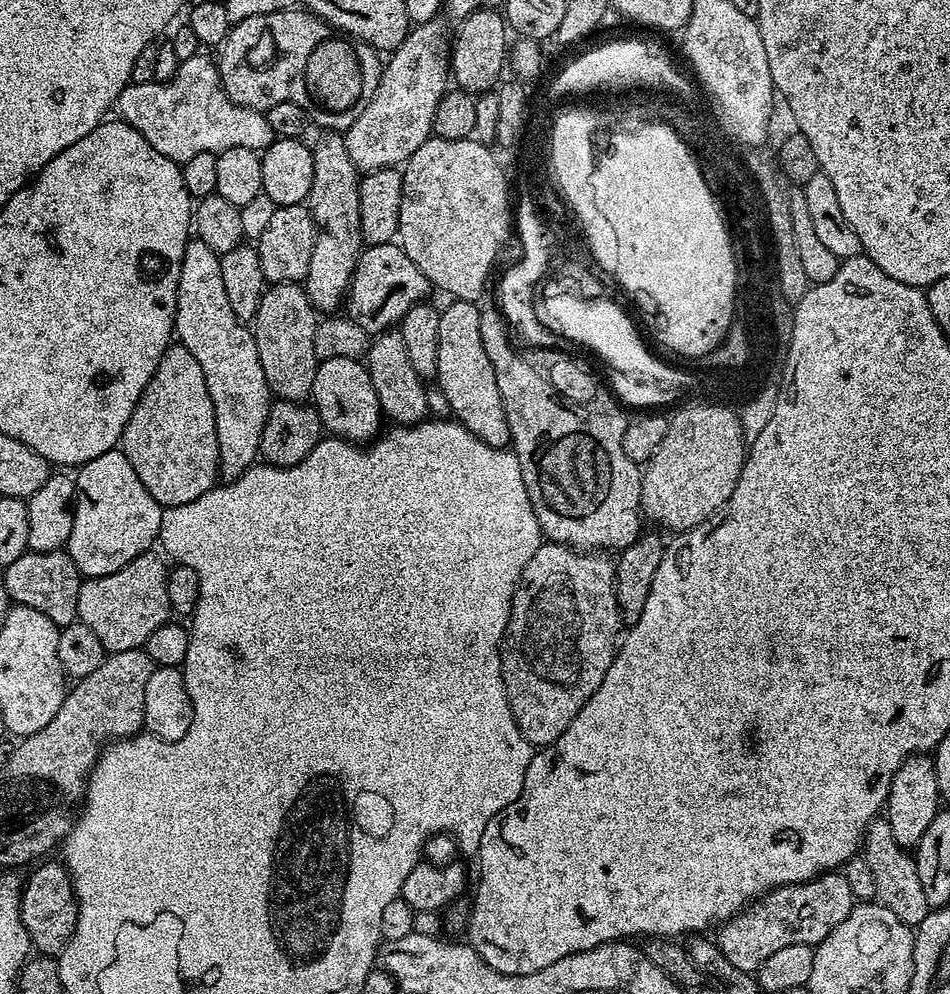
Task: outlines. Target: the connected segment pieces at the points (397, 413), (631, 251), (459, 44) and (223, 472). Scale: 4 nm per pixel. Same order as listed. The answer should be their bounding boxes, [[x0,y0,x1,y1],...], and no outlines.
[[366,330,429,426],[596,122,732,358],[450,8,510,94],[175,239,274,481]]

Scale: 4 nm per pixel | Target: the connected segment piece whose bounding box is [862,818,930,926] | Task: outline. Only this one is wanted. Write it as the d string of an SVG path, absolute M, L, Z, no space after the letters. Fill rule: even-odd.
M887 819L873 820L864 831L862 855L866 862L870 862L870 871L874 873L876 900L894 910L894 914L898 914L902 922L913 926L920 924L930 909L926 893L922 890L922 882L918 878L918 866L913 853L894 842L894 830L890 830Z

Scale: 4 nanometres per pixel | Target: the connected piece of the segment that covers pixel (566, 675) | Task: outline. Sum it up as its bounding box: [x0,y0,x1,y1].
[500,542,622,746]

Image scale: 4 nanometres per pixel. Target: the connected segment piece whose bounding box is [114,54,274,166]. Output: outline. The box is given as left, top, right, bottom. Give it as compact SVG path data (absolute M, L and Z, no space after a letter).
M197 54L179 61L176 73L164 83L151 80L145 84L129 84L118 94L114 112L125 120L158 154L184 165L194 154L221 153L231 148L263 150L272 143L274 133L265 113L238 106L225 94L220 84L217 61Z

